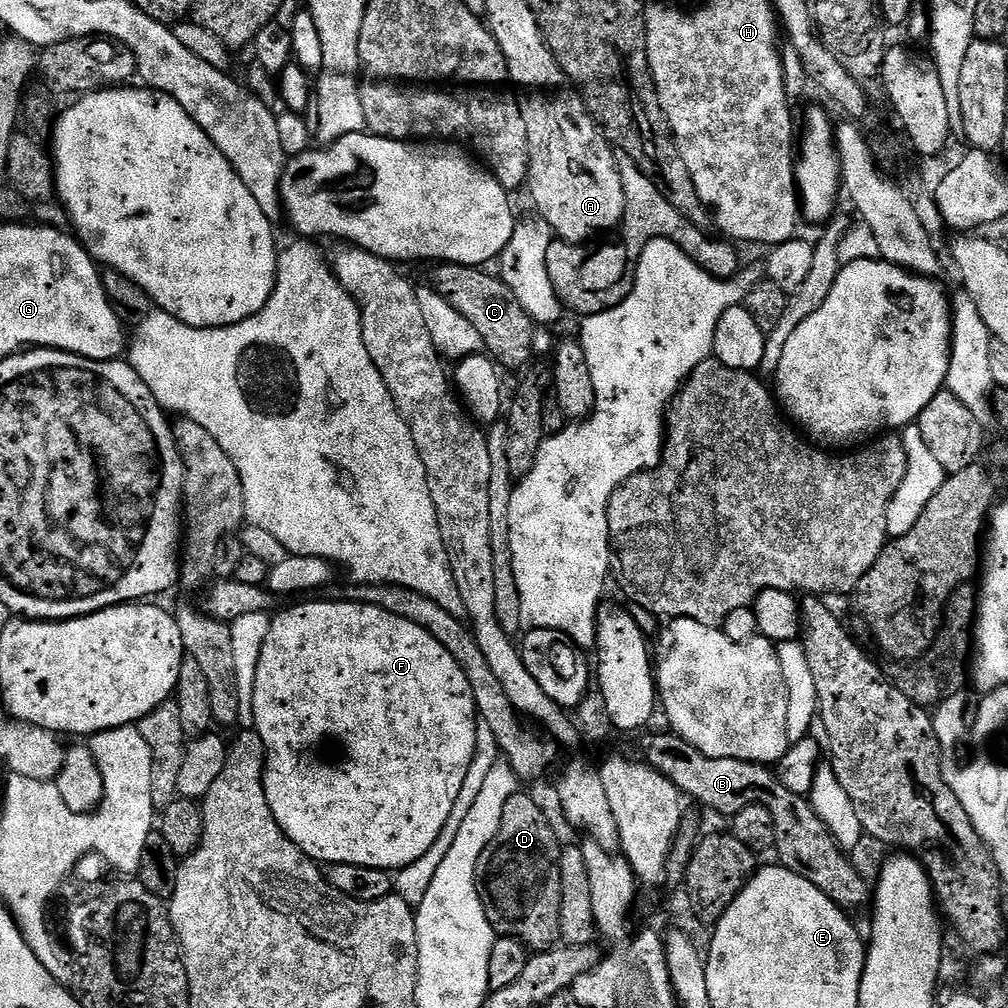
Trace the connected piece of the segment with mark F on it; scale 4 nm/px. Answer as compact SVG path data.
M325 598L325 600L312 600L309 604L296 604L293 608L286 609L285 612L279 612L277 611L271 617L272 625L265 642L262 643L262 654L258 660L257 678L254 681L252 716L254 730L262 738L266 753L264 762L266 802L270 802L270 810L274 814L278 826L286 834L286 838L290 838L290 842L297 844L311 860L315 860L321 865L353 864L354 866L366 866L367 868L399 870L410 866L414 862L418 862L424 857L426 850L430 850L434 846L434 842L438 838L438 834L442 834L446 822L450 822L450 814L454 810L454 802L458 802L458 794L462 791L462 782L466 782L466 770L476 753L476 726L478 723L476 703L474 702L474 694L470 690L470 682L466 682L466 674L462 674L462 666L458 666L458 662L454 662L454 654L450 654L450 650L446 650L446 646L442 646L442 642L438 642L438 638L434 638L422 626L414 626L414 622L410 622L406 618L398 618L381 608L375 608L373 604L354 604L345 599L333 600Z

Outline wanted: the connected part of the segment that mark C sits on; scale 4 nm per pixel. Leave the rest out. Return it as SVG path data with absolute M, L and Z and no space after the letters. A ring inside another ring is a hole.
M437 263L432 272L431 287L482 334L482 342L487 355L501 369L520 368L524 370L529 367L533 359L532 337L534 323L526 310L518 304L518 299L511 293L510 288L503 283L499 275L491 276L488 270L470 264L445 264Z

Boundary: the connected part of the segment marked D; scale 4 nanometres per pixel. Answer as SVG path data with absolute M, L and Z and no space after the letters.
M521 790L506 802L506 810L502 810L502 826L498 834L486 846L486 850L478 858L476 867L476 885L482 898L482 906L486 910L486 918L497 936L509 936L522 942L525 948L533 953L547 952L557 947L560 940L560 907L562 906L562 878L560 877L561 841L556 841L556 832L548 821L548 816L536 805L532 796Z

